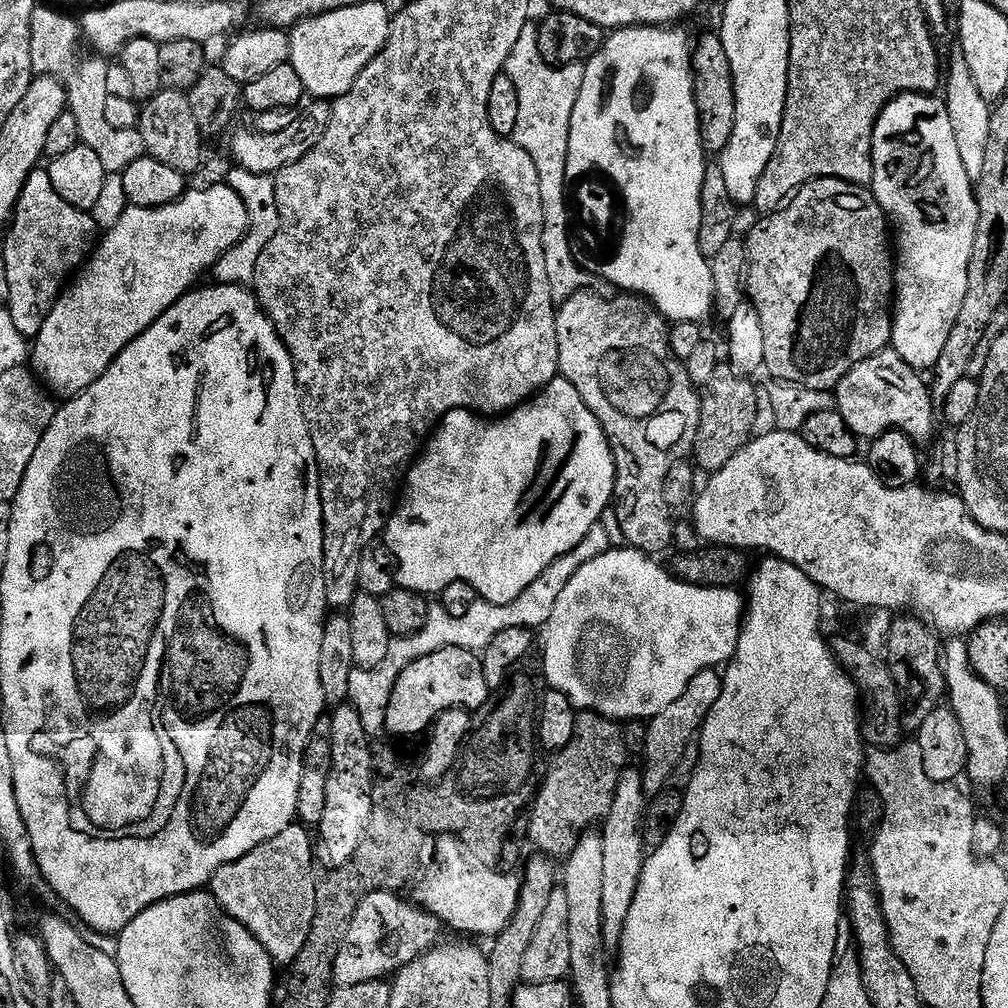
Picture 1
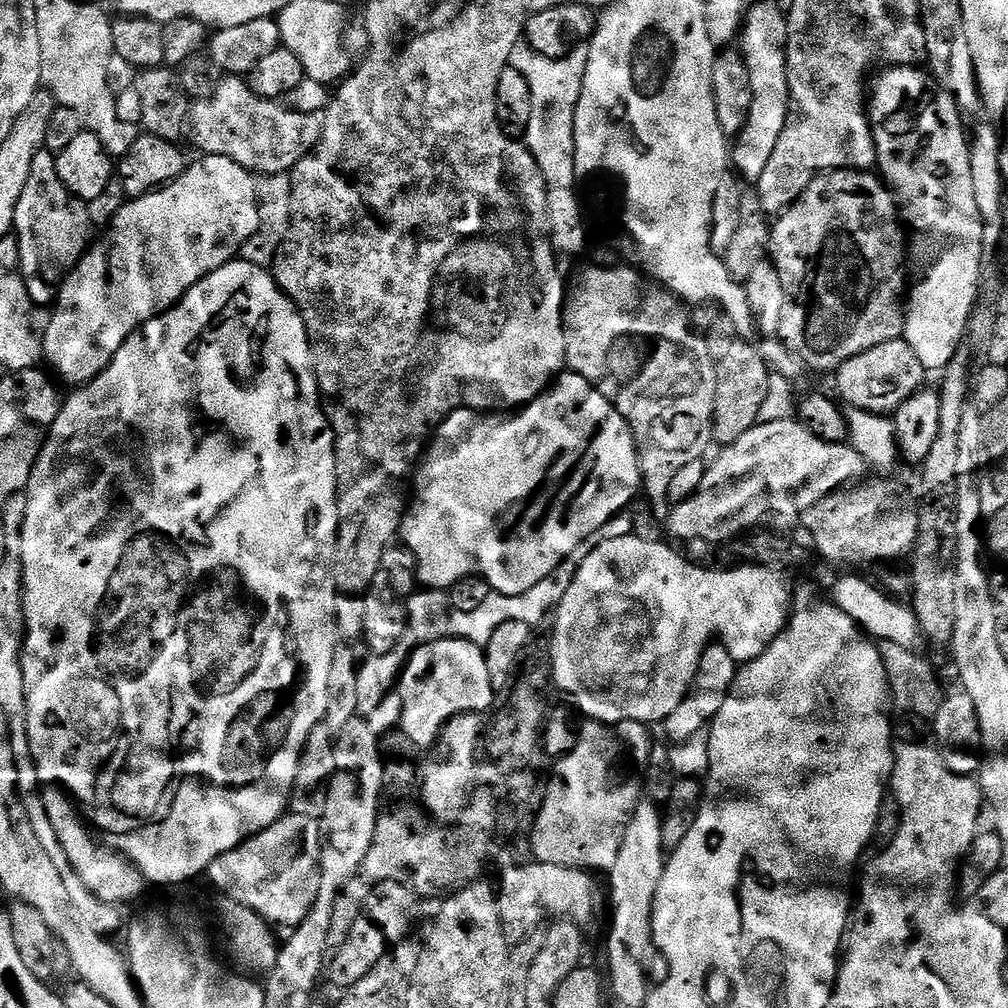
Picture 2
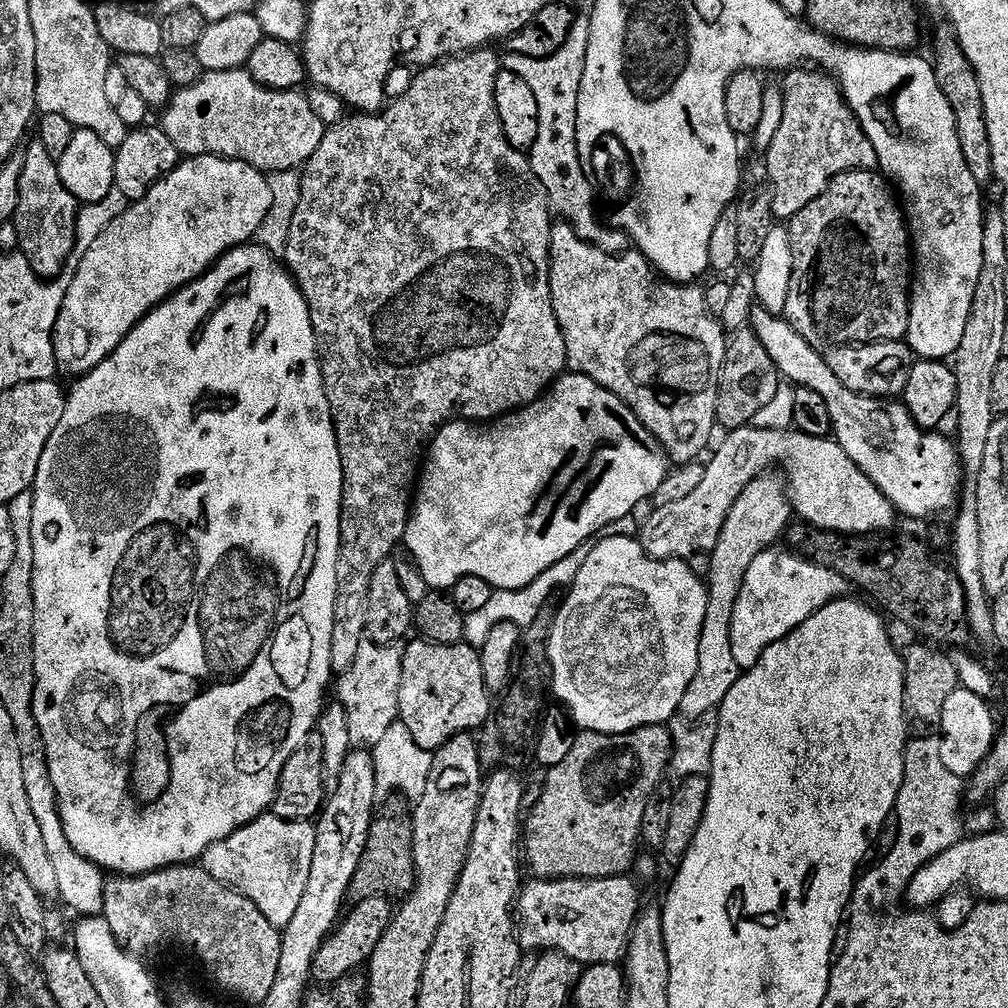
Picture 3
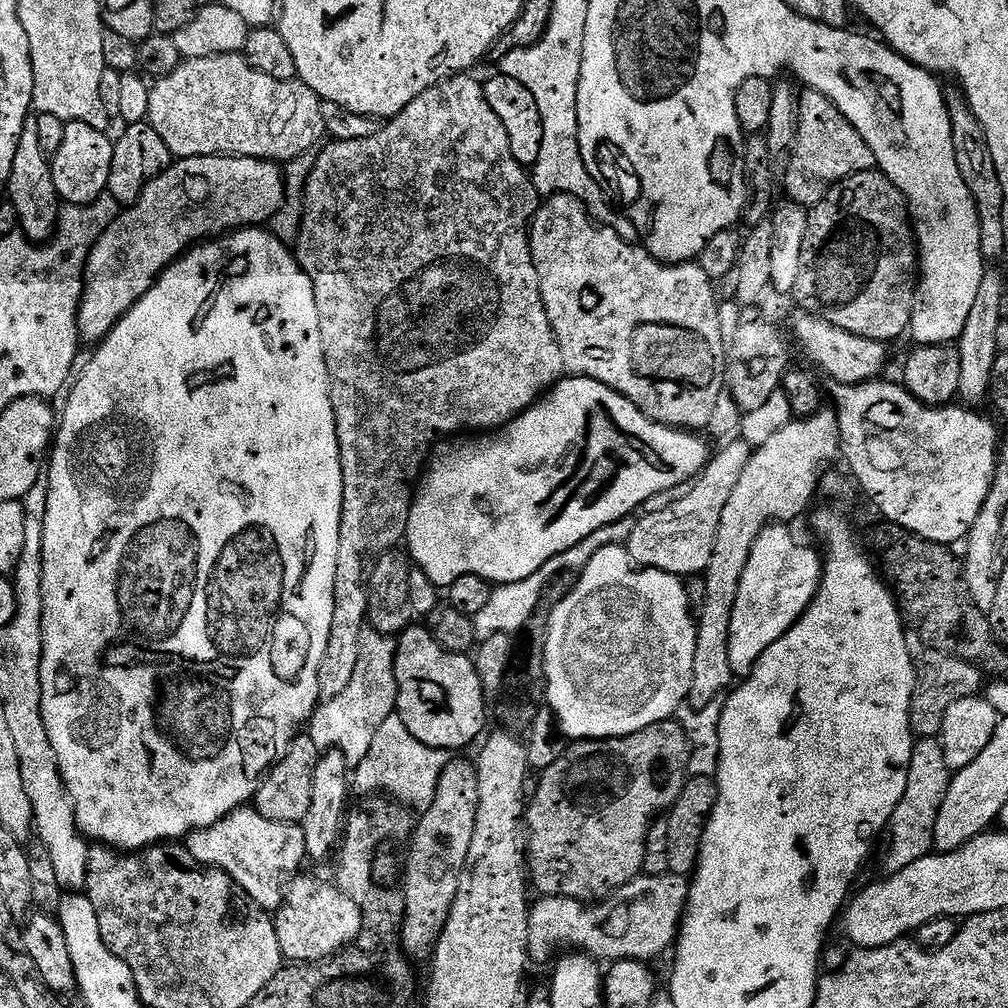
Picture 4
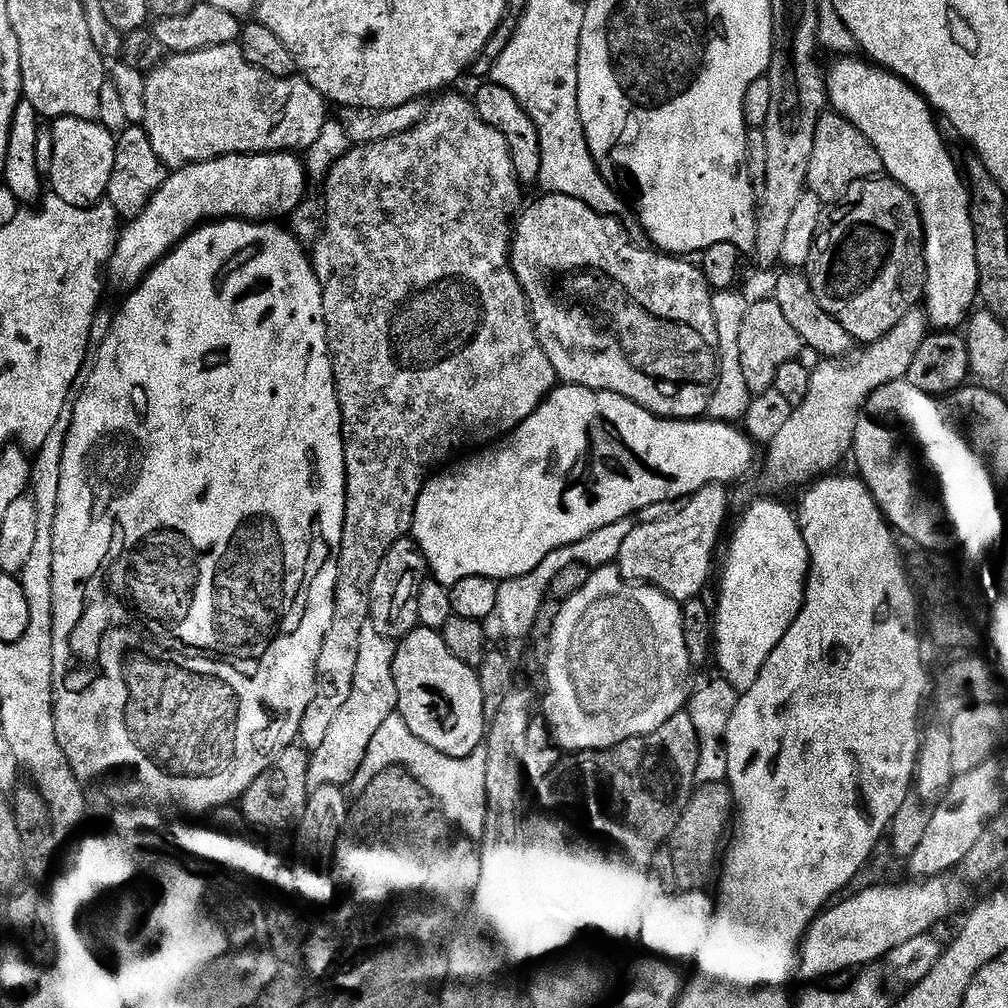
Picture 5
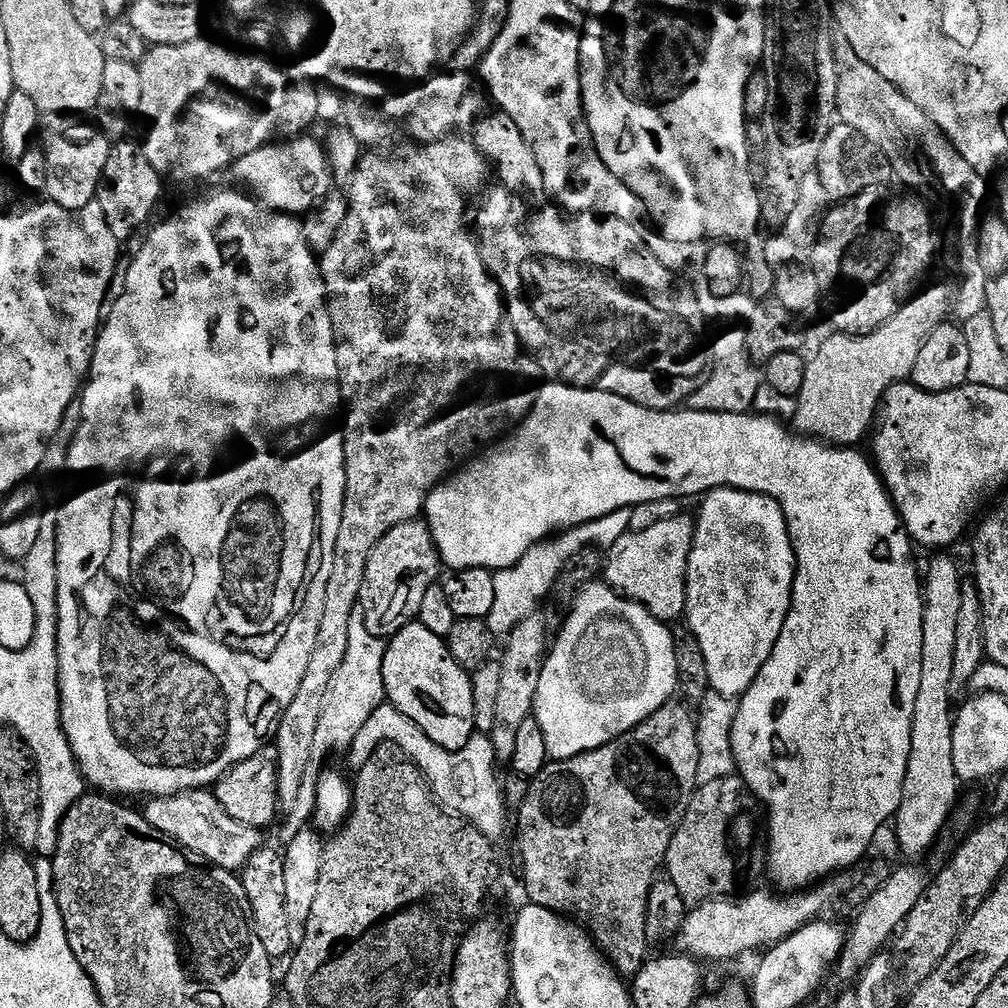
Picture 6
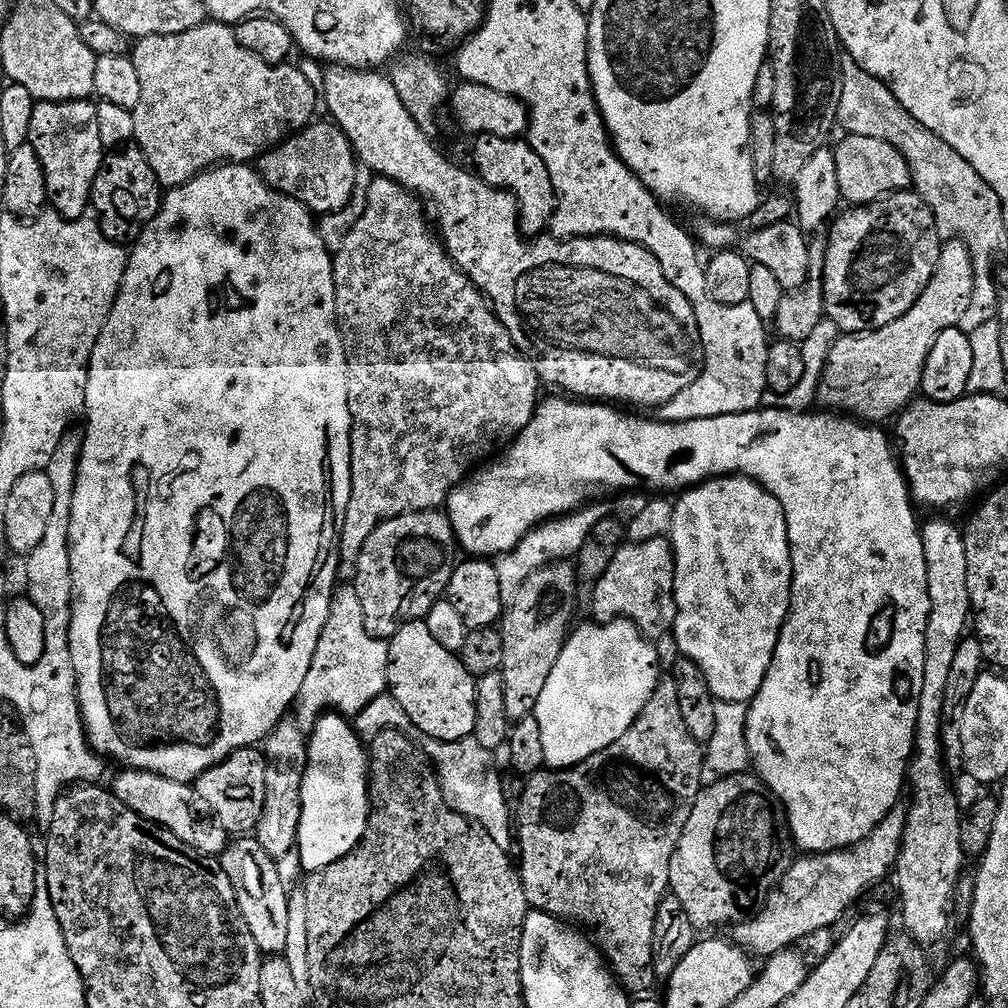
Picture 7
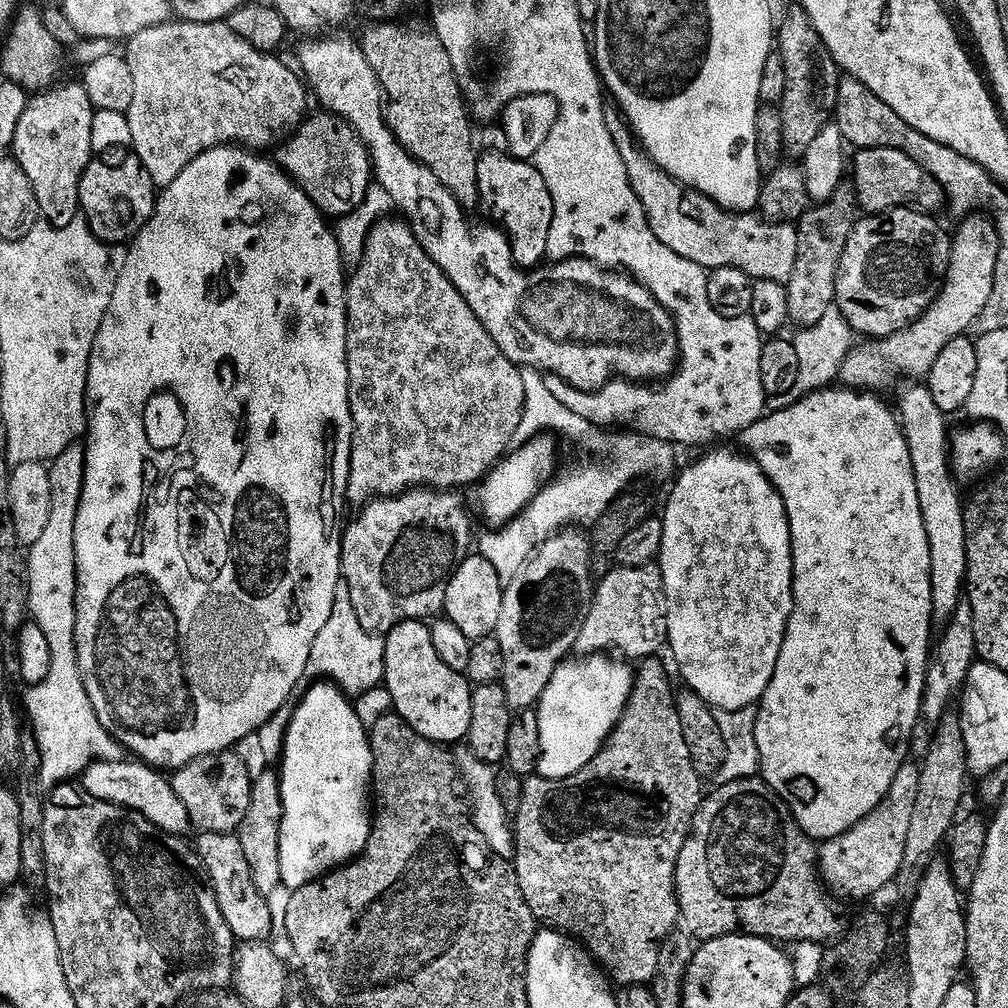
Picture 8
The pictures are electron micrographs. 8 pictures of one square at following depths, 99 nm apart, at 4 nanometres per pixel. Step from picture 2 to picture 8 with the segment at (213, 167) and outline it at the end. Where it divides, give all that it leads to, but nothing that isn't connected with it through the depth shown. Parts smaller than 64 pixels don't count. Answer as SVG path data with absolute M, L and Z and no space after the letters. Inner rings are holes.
M327 110L321 113L321 116L309 115L279 145L278 163L320 207L321 212L337 218L363 202L368 185L373 183L374 173L366 146L356 137L355 130L341 116L334 116Z

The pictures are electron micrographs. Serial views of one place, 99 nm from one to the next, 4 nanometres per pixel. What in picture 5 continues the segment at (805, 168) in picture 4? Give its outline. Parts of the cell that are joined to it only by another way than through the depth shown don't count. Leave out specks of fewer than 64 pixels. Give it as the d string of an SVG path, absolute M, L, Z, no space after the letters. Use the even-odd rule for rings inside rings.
M825 114L820 119L816 137L814 138L814 154L810 154L810 166L808 167L807 191L813 192L821 202L835 202L844 195L854 182L859 180L871 180L879 177L884 172L882 158L878 158L878 150L874 150L872 143L855 128L851 122L845 120L839 114Z

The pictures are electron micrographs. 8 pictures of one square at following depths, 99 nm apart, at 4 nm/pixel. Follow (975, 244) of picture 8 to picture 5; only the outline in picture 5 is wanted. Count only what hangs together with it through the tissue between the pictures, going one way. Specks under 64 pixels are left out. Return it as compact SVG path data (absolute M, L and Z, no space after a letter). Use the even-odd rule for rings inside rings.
M913 310L906 314L906 318L902 318L902 322L898 322L898 326L894 326L894 330L890 330L890 334L860 350L864 352L856 350L843 358L821 359L820 365L811 369L810 394L806 394L805 401L793 407L783 429L766 444L768 457L764 460L765 482L772 488L788 488L791 484L804 486L835 473L839 469L836 467L853 455L855 427L860 421L864 404L879 387L907 377L910 362L914 362L914 354L918 354L918 346L922 346L929 332L927 315L923 311Z

